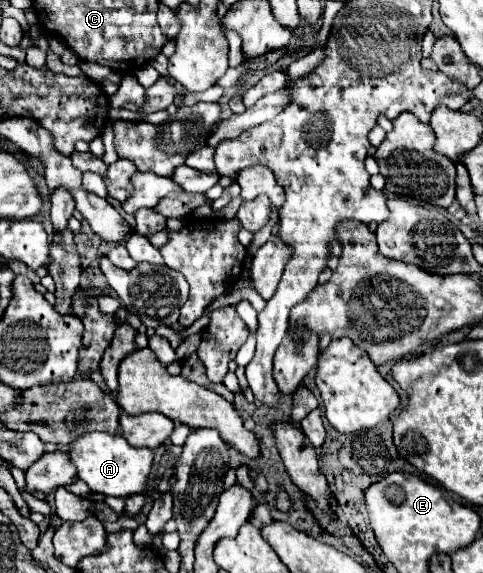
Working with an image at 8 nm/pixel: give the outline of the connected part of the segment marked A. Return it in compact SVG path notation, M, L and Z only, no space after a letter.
M87 432L71 444L69 448L71 462L77 468L79 478L97 494L127 498L135 494L143 494L147 486L147 478L151 474L151 466L155 460L155 450L151 448L133 448L123 436L107 434L107 432Z

